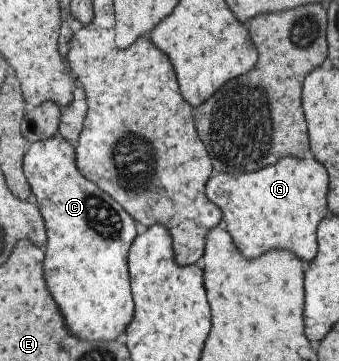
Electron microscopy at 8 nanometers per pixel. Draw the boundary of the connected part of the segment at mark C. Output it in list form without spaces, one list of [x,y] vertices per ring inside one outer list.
[[[56,133],[45,141],[30,143],[22,159],[22,171],[31,191],[31,198],[39,209],[45,225],[45,243],[42,248],[42,274],[49,293],[65,319],[65,325],[79,339],[113,341],[121,334],[133,317],[129,275],[125,255],[129,243],[137,237],[140,227],[113,201],[101,193],[99,187],[81,177],[74,162],[73,145]]]

